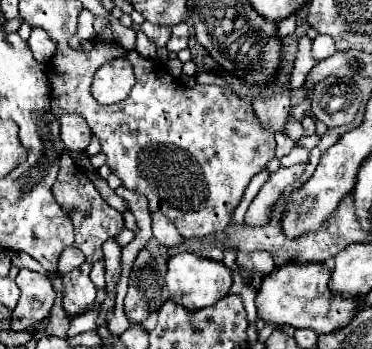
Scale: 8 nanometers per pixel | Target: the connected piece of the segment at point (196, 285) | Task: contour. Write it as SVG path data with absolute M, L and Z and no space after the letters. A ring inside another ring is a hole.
M178 253L170 257L168 261L168 273L166 273L166 285L170 291L170 299L188 311L198 311L204 307L214 305L222 297L228 295L232 285L232 273L230 269L220 261L210 259L198 259L192 253Z

